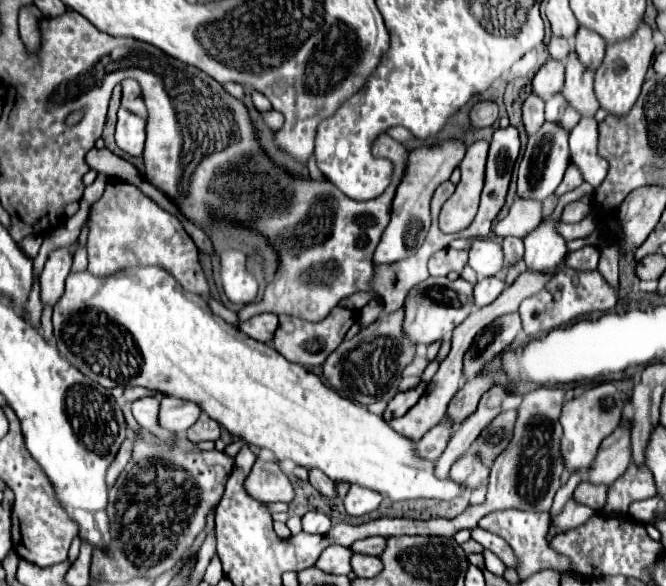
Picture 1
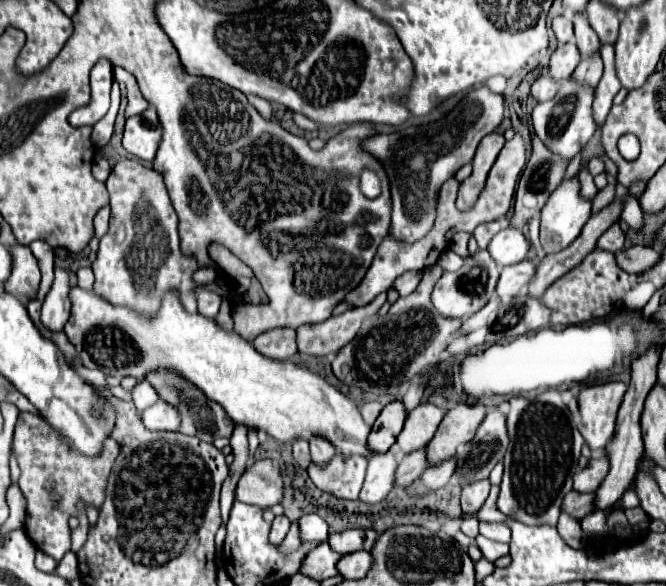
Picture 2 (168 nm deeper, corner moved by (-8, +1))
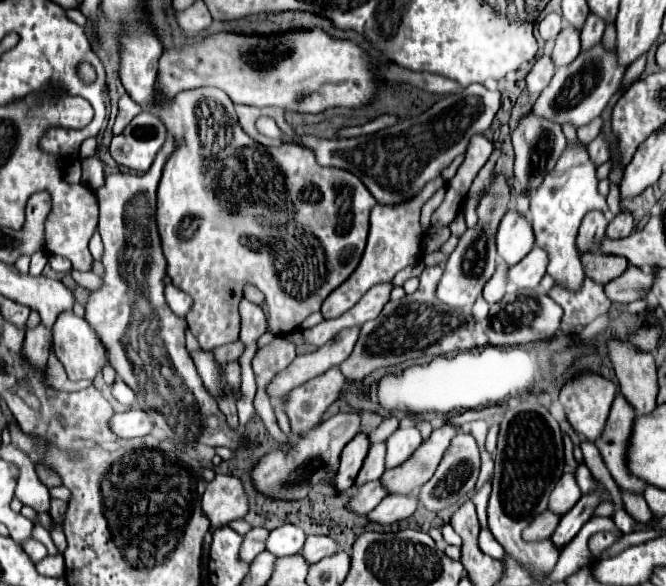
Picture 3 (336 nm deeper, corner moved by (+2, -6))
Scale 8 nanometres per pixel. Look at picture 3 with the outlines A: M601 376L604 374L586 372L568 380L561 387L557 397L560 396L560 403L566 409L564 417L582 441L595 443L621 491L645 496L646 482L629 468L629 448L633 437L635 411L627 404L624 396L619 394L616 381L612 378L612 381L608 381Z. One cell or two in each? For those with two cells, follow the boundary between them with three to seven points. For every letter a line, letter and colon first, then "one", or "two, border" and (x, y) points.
A: two, border (618, 393), (609, 408), (601, 435), (595, 442)

